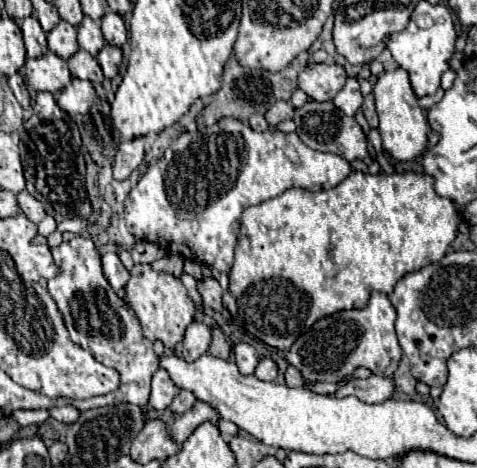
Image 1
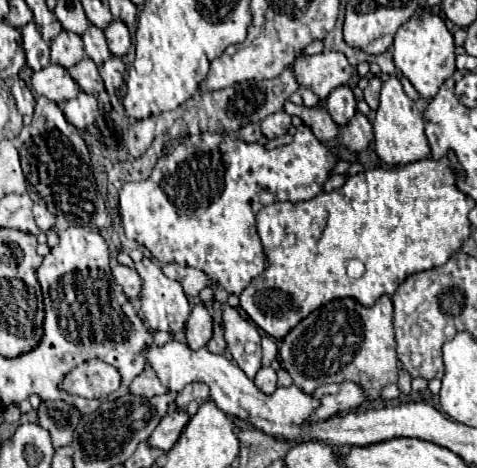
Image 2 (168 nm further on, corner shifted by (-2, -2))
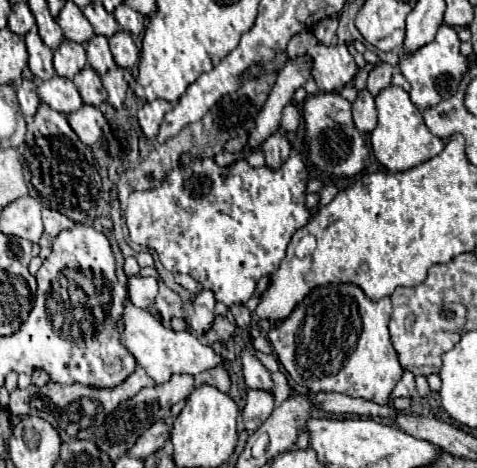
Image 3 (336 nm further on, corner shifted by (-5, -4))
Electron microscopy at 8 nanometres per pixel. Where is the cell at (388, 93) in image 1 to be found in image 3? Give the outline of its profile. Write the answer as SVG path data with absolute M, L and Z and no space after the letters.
M388 86L376 96L378 124L370 132L370 144L376 160L386 166L390 172L402 172L414 168L444 150L444 142L438 140L424 124L422 114L416 114L416 106L412 104L408 92L398 86Z

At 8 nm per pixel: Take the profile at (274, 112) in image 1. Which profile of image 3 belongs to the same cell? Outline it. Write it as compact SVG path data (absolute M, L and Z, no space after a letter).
M278 130L262 144L262 152L266 158L266 166L270 166L270 170L278 170L278 166L282 166L282 162L290 156L290 144Z

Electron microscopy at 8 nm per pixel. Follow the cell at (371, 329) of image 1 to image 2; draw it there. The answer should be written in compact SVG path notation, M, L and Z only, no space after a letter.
M381 296L373 308L365 308L359 302L345 298L333 300L323 308L311 312L301 324L297 324L281 342L279 358L283 360L283 368L291 374L293 384L303 392L313 394L317 386L333 384L333 382L357 382L367 392L369 400L379 398L379 390L385 384L397 382L397 352L395 352L395 334L393 334L393 304L389 296Z

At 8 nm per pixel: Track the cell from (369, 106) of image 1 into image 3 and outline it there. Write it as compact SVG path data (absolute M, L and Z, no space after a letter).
M382 62L378 66L372 68L372 72L368 74L368 90L372 96L376 96L382 88L390 86L390 78L392 78L392 66Z

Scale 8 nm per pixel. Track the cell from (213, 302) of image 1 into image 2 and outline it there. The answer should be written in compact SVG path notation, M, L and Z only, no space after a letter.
M223 304L221 308L223 308L223 328L227 348L233 360L239 364L239 368L249 378L255 378L255 374L261 368L261 342L257 326L241 318L235 308L227 304Z

